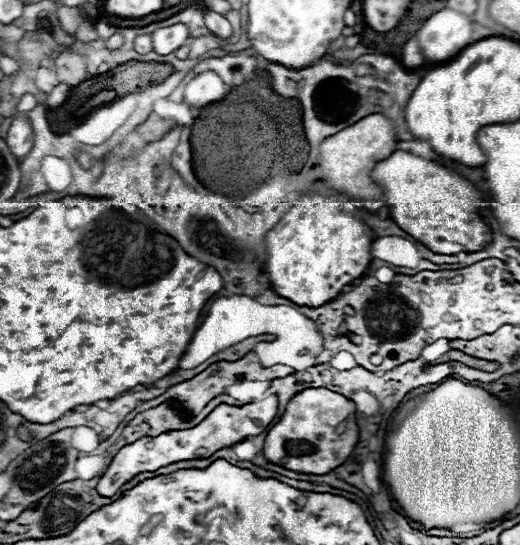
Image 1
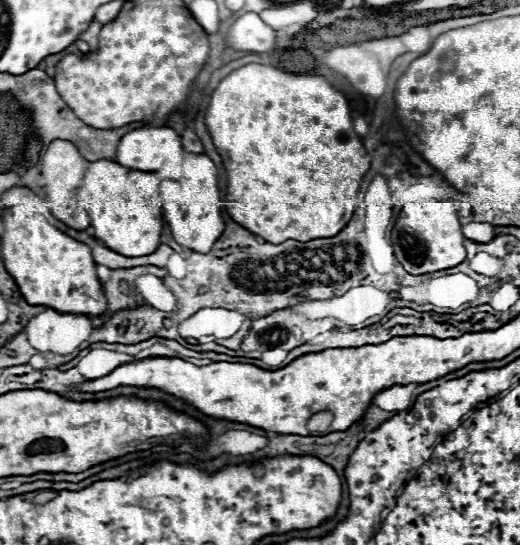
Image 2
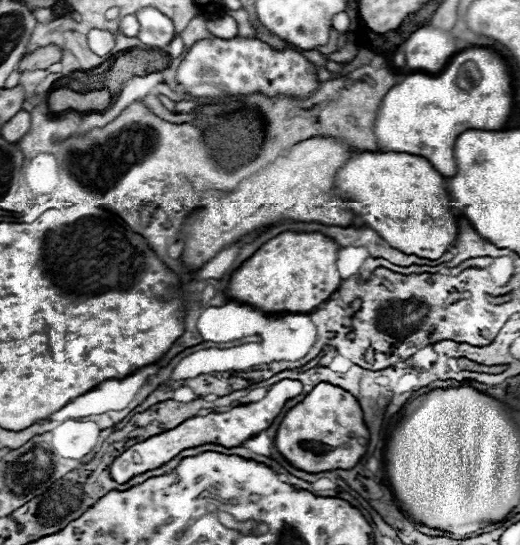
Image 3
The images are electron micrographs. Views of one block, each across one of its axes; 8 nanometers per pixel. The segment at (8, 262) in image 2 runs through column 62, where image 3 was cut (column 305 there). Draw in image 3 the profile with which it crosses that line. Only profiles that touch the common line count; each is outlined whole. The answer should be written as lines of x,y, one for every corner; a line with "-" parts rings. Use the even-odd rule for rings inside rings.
302,223
302,232
282,232
280,236
276,236
276,238
272,238
272,240
268,240
262,248
258,248
238,270
234,270
232,272
232,276
230,276
230,282
228,282
228,288
226,288
226,298
228,300
236,300
236,302
242,302
242,304
248,304
248,306
252,306
252,308
256,308
256,310
262,310
264,314
280,314
280,312
312,312
316,306
320,306
322,302
326,302
334,292
336,292
336,288
338,288
338,284
340,284
340,274
338,274
338,270
336,270
336,254
338,254
338,244
336,242
332,242
330,238
326,238
324,234
320,234
320,232
303,232
303,223

